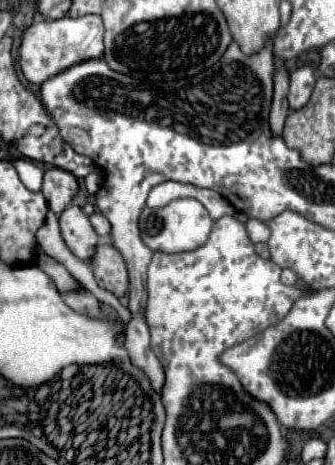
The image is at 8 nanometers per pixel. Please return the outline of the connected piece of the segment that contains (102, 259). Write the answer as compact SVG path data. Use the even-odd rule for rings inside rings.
M110 243L96 245L96 251L90 259L94 277L102 289L112 291L116 297L122 297L128 291L128 271L122 255Z

